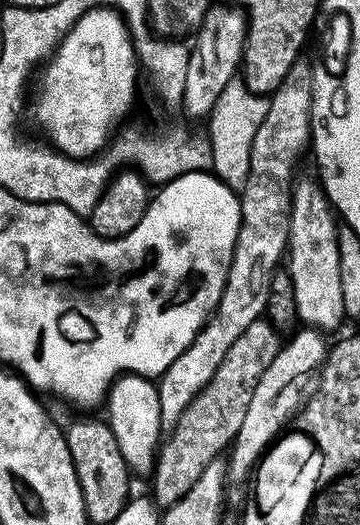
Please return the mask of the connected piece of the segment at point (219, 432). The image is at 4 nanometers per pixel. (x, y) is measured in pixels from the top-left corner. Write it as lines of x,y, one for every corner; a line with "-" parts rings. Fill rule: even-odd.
262,318
248,326
240,338
232,342
208,386
185,408
184,414
169,433
170,438
168,436
159,447
152,470
152,498
159,509
168,509
182,498
196,484
206,466
233,443
244,422
253,391
256,390
256,382
272,364
281,345
279,333
271,327
269,321

